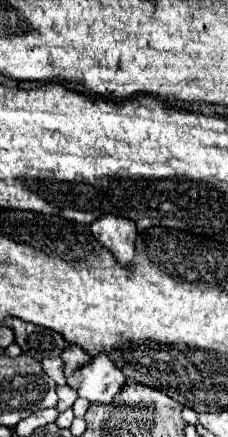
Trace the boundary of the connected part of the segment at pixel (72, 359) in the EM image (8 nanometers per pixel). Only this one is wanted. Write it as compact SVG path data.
M69 345L63 351L63 361L65 361L65 375L69 377L71 373L75 373L75 369L81 369L83 365L87 365L87 361L91 359L89 353L85 353L79 345Z

